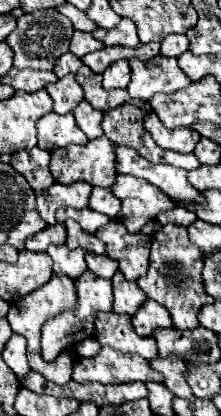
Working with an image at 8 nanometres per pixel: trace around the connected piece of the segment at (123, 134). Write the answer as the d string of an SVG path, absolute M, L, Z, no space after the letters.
M120 105L120 107L104 113L102 129L104 129L104 135L114 145L132 147L150 163L168 163L168 165L180 167L184 171L192 171L192 169L200 167L200 161L196 159L194 153L182 155L182 153L164 151L162 147L156 147L156 143L152 143L152 137L148 135L148 131L144 131L142 121L144 121L144 111L140 107Z

